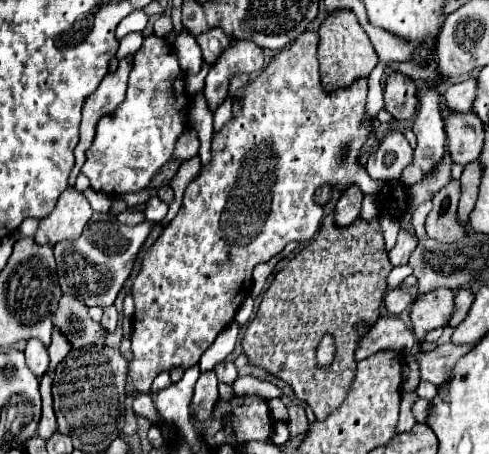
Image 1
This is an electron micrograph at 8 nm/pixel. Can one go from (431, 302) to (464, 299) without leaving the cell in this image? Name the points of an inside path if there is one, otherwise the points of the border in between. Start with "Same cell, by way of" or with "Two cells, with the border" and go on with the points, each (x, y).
Two cells, with the border (449, 326), (451, 316), (454, 314), (455, 294)

